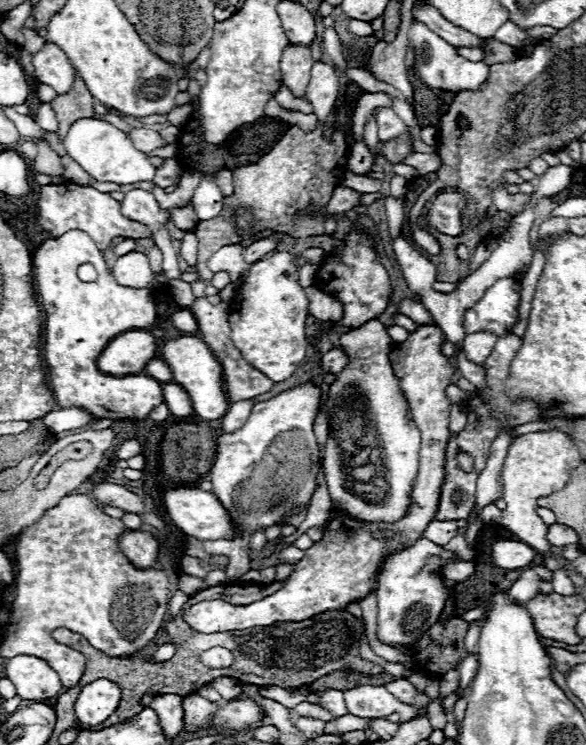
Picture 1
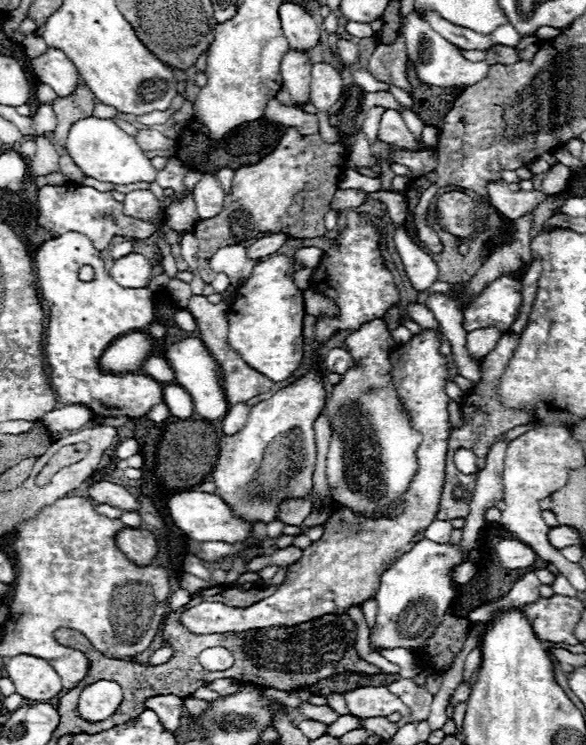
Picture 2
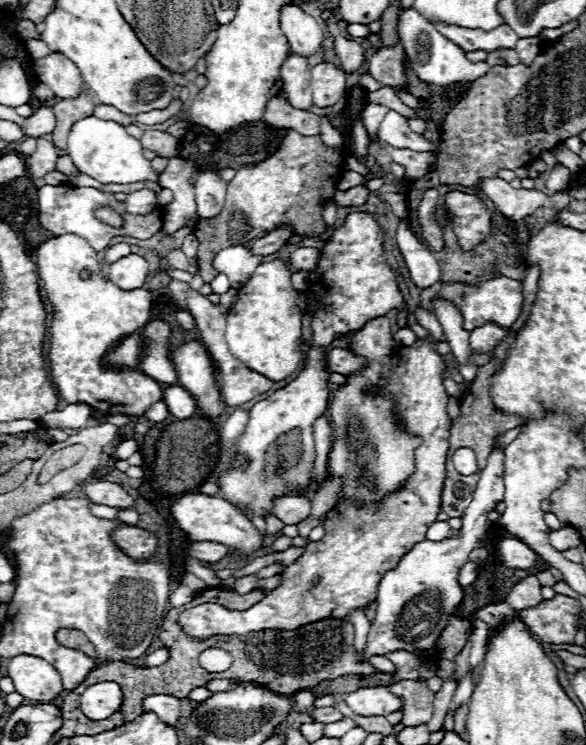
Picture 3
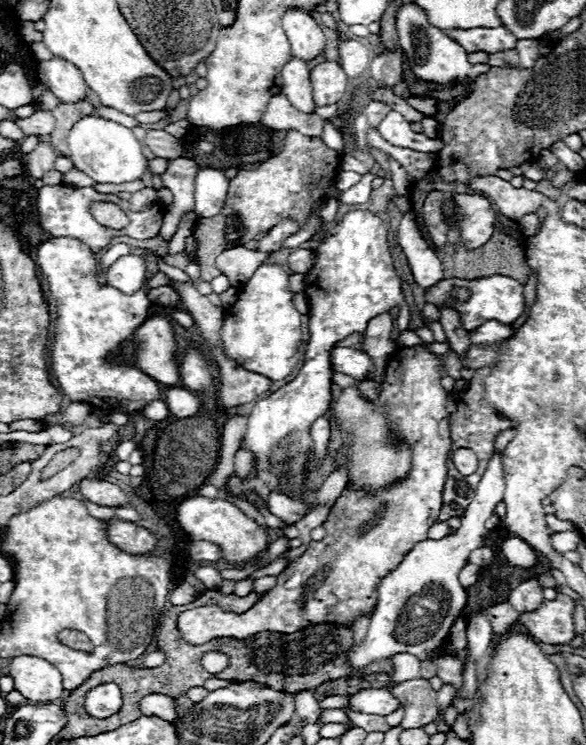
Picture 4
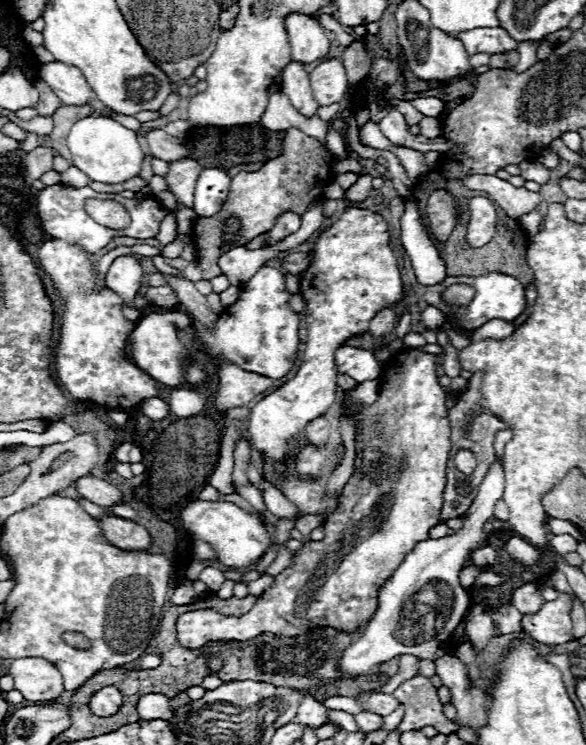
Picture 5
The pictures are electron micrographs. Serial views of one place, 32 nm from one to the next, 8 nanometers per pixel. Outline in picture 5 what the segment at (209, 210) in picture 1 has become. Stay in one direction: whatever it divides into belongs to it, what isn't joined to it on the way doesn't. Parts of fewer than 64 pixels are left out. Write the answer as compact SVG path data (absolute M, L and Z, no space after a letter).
M204 168L196 180L194 212L204 218L218 214L228 198L230 180L232 178L220 168Z

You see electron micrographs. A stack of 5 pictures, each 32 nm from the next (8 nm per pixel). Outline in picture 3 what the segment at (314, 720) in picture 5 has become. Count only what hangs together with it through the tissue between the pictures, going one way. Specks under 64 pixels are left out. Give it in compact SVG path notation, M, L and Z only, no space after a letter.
M300 690L300 692L296 694L296 712L304 714L304 710L306 710L308 706L314 706L312 700L314 700L314 696L312 696L310 690Z

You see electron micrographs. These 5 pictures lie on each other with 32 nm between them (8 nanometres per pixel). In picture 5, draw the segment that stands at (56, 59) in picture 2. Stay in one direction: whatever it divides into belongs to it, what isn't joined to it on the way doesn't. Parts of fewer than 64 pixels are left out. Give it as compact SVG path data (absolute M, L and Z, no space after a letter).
M60 60L40 64L38 76L52 88L62 104L86 104L92 98L92 88L86 84L82 72Z

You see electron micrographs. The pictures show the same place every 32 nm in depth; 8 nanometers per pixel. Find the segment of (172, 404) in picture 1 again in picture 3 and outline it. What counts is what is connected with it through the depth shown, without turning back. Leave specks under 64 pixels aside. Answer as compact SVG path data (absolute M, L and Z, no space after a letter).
M170 385L164 390L163 401L166 402L172 416L184 420L196 414L196 400L194 396L179 385Z

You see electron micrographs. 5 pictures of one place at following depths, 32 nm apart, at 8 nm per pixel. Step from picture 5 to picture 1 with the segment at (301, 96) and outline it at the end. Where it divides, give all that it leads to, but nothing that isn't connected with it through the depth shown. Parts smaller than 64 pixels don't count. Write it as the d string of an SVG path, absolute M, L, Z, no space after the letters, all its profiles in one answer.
M288 44L282 52L282 84L288 86L296 96L304 96L304 88L310 80L314 58L312 58L312 46L298 46Z

